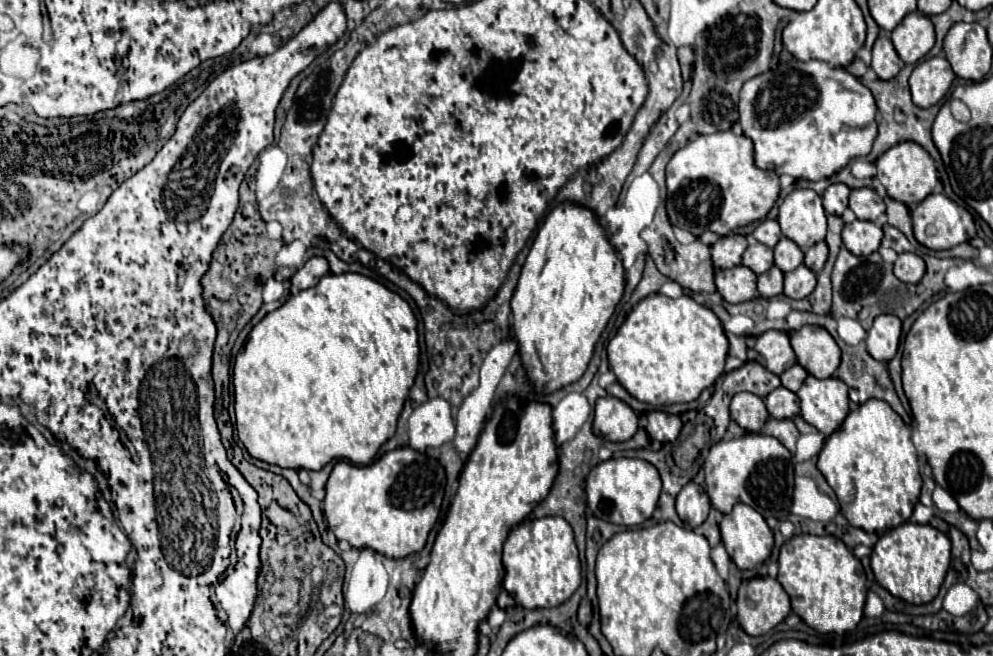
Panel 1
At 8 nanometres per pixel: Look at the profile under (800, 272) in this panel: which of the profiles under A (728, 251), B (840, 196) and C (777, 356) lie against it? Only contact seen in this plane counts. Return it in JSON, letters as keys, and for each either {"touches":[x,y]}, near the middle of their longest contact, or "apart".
{"A":"apart","B":"apart","C":"apart"}

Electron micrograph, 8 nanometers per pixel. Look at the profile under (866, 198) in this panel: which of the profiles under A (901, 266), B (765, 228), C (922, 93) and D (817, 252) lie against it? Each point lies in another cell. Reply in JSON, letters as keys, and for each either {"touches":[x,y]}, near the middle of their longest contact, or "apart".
{"A":"apart","B":"apart","C":"apart","D":"apart"}

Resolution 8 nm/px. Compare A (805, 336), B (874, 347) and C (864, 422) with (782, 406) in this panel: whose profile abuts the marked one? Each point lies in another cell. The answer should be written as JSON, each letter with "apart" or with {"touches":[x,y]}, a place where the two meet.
{"A":"apart","B":"apart","C":"apart"}

